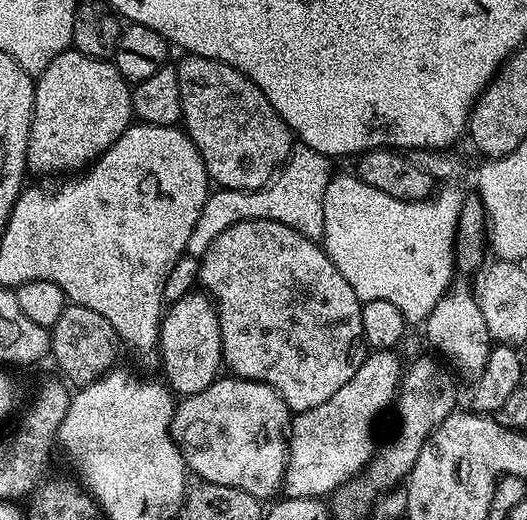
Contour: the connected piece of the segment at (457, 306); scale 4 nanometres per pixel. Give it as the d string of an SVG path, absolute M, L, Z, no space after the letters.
M458 287L448 289L447 294L440 299L437 307L433 307L433 311L427 317L425 328L427 328L426 344L428 346L431 344L436 349L434 352L444 362L451 361L450 368L456 374L464 373L468 379L474 379L483 372L487 356L492 351L493 342L485 327L481 307L475 302L474 292L467 290L466 293L465 290L458 289Z

